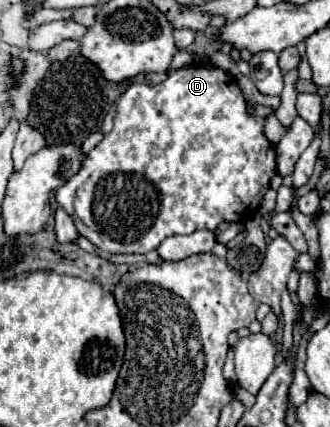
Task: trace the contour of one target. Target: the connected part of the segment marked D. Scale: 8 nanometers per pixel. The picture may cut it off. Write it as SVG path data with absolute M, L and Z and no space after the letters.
M193 63L193 65L187 65L183 69L169 73L169 77L161 85L155 85L155 87L147 87L143 83L133 83L117 101L117 115L115 115L113 129L103 137L103 141L91 153L87 153L81 171L77 175L73 175L63 187L59 187L55 191L55 197L63 209L67 207L71 219L75 221L77 231L83 237L87 237L95 247L99 247L101 251L109 251L109 253L129 255L129 253L149 253L149 251L157 249L163 239L167 239L171 235L189 235L199 229L215 231L217 225L223 221L245 223L259 209L259 203L261 203L263 195L267 193L269 183L275 175L277 175L277 149L265 137L265 119L249 113L247 101L239 89L235 77L215 65L203 65L203 63L195 65Z

